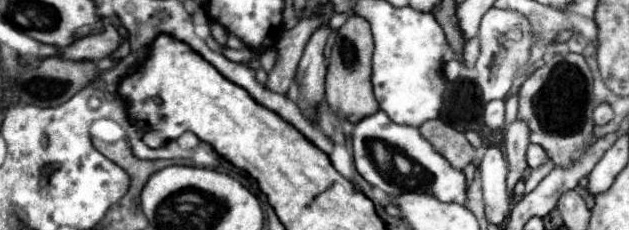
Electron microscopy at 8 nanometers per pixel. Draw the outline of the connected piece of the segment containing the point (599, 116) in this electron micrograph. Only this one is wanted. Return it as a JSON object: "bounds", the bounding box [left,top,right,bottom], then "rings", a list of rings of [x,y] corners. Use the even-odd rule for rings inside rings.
{"bounds":[593,103,613,125],"rings":[[[607,103],[595,107],[595,111],[593,111],[593,121],[595,121],[595,125],[605,125],[605,123],[609,123],[611,119],[613,119],[613,109],[611,109]]]}

